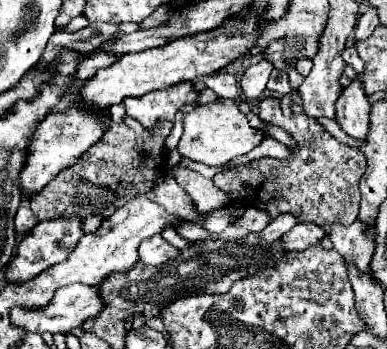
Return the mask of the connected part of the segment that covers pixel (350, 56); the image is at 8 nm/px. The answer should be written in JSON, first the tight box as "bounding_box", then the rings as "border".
{"bounding_box":[342,45,366,73],"border":[[[348,45],[348,47],[344,49],[342,59],[346,61],[346,65],[352,65],[358,73],[362,73],[362,71],[364,71],[364,67],[366,67],[366,63],[360,59],[360,55],[356,55],[356,51],[354,51],[354,47],[352,47],[352,45]]]}

